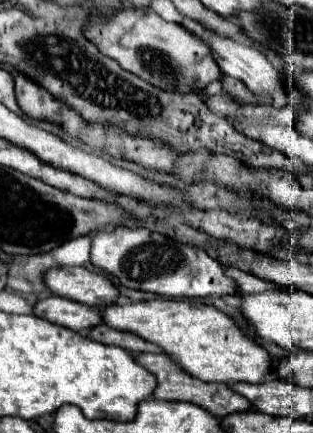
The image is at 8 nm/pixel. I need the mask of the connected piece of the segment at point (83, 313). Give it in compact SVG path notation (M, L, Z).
M59 295L41 299L35 305L35 315L39 315L41 319L47 319L51 323L63 325L67 329L73 329L73 331L85 331L103 321L103 315L99 309L93 309L83 303L75 303L71 299L59 297Z

